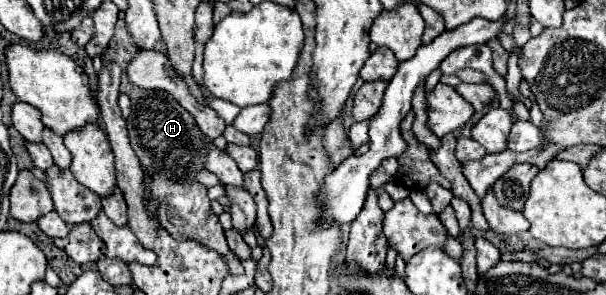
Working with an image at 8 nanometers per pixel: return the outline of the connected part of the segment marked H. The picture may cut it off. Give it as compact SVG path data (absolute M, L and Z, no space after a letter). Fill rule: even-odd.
M119 19L115 25L113 43L109 43L107 51L101 55L103 63L115 63L123 69L121 77L121 93L127 93L131 97L131 115L127 117L127 129L129 129L129 141L139 157L143 171L149 175L149 189L159 203L157 219L163 223L165 229L177 239L195 239L199 243L205 243L207 247L213 247L215 251L221 251L229 259L229 273L241 275L243 265L237 255L231 253L227 247L223 227L219 223L219 217L211 211L211 201L207 197L207 189L195 179L201 169L205 169L207 159L207 145L205 145L205 133L197 127L193 115L185 111L171 95L165 91L149 91L133 85L127 77L127 65L141 49L133 43L125 21ZM163 203L169 209L171 215L163 215Z

